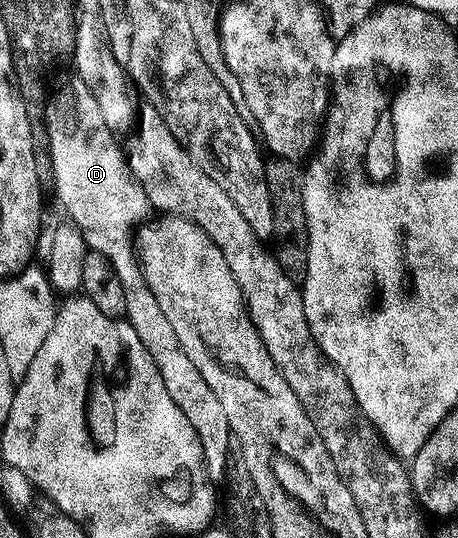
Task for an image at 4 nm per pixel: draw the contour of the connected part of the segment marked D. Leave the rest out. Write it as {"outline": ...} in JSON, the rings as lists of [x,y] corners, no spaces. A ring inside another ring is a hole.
{"outline":[[[79,81],[73,83],[73,87],[58,92],[56,100],[53,103],[51,100],[46,107],[46,124],[48,123],[46,154],[52,160],[51,182],[56,182],[56,195],[60,198],[65,213],[68,214],[65,216],[82,233],[87,250],[98,252],[112,265],[118,282],[122,285],[122,294],[126,297],[123,318],[134,329],[134,333],[138,333],[138,341],[146,345],[146,353],[154,357],[154,365],[158,365],[158,373],[162,377],[162,385],[166,385],[166,393],[170,393],[174,405],[182,409],[186,421],[190,421],[190,426],[194,428],[194,433],[202,445],[202,457],[208,480],[214,485],[223,484],[224,475],[228,472],[228,453],[234,447],[232,430],[226,421],[226,413],[222,410],[218,397],[214,397],[214,389],[206,385],[202,373],[198,373],[198,368],[190,361],[190,357],[186,357],[186,349],[182,349],[182,341],[178,341],[170,321],[166,321],[162,308],[158,306],[158,301],[154,301],[154,293],[150,293],[150,285],[146,285],[138,252],[134,246],[134,232],[149,218],[148,198],[140,188],[140,183],[133,178],[125,152],[120,152],[120,147],[116,144],[117,136],[106,125],[106,117],[102,117],[102,109],[98,101],[94,101],[85,83]]]}

